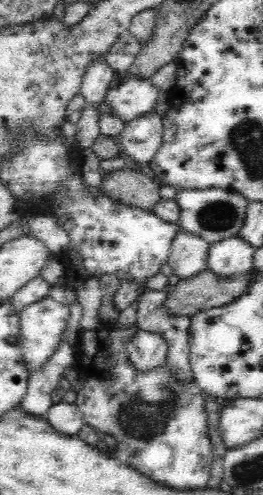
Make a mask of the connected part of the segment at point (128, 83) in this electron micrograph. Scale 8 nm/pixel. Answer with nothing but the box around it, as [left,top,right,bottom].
[103,71,159,123]

